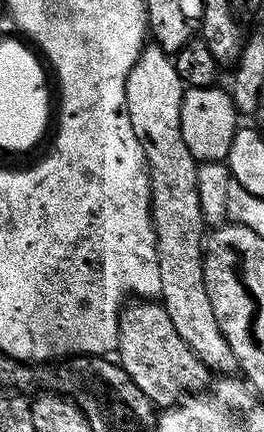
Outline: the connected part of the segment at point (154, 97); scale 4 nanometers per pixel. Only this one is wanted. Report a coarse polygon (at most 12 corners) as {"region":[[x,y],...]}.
{"region":[[152,42],[124,106],[148,163],[159,299],[198,359],[237,371],[206,294],[206,204],[185,87]]}

